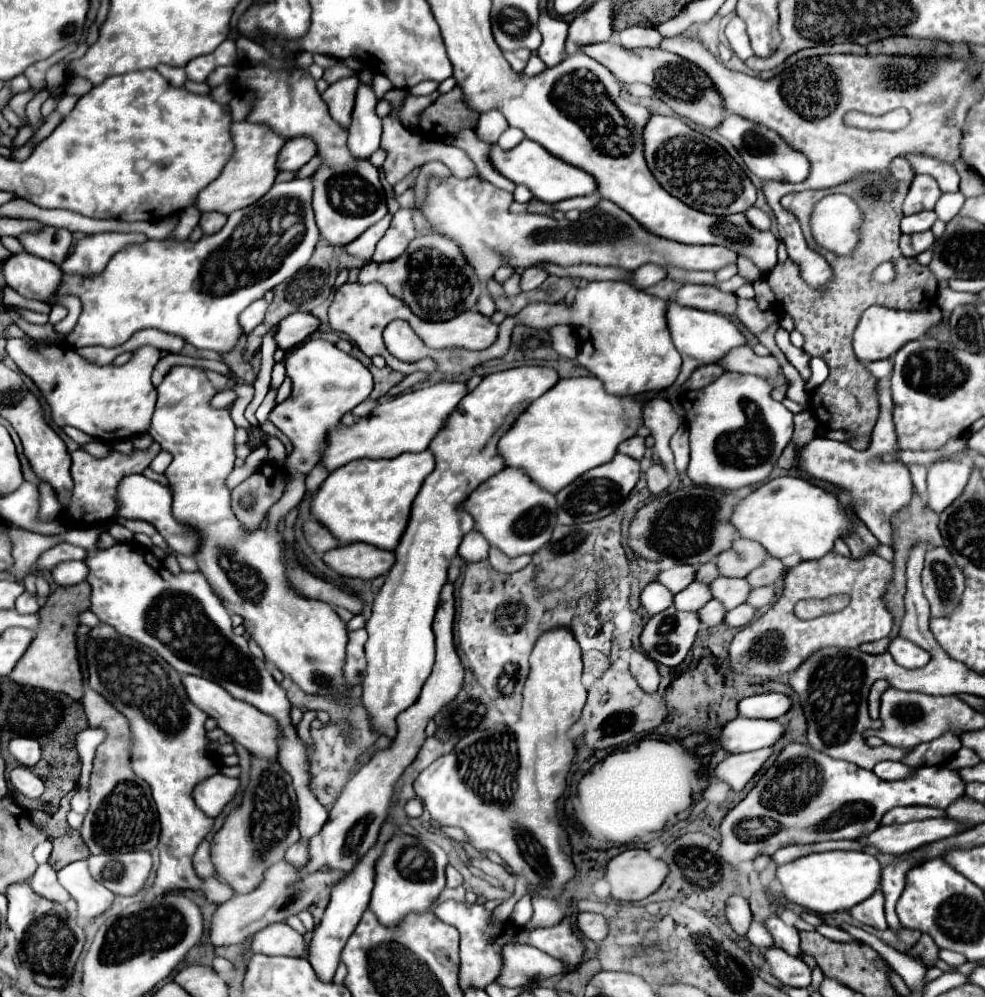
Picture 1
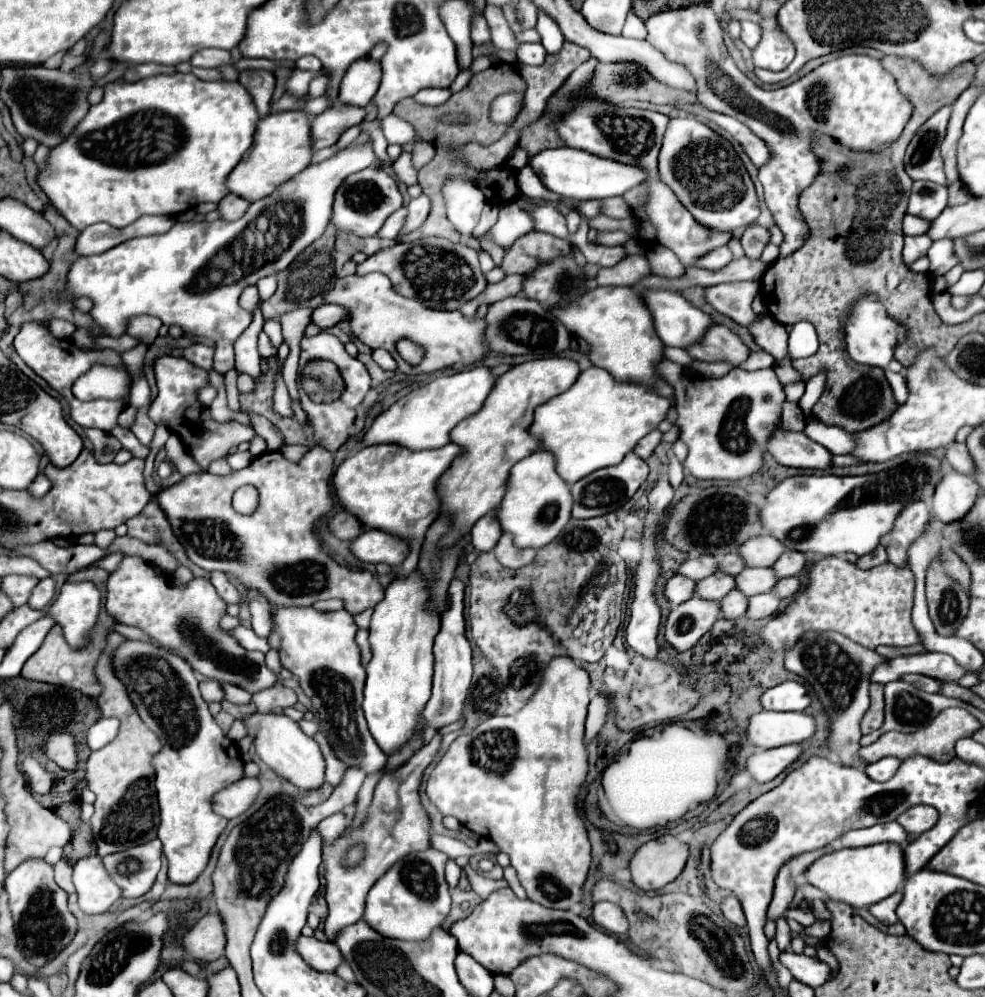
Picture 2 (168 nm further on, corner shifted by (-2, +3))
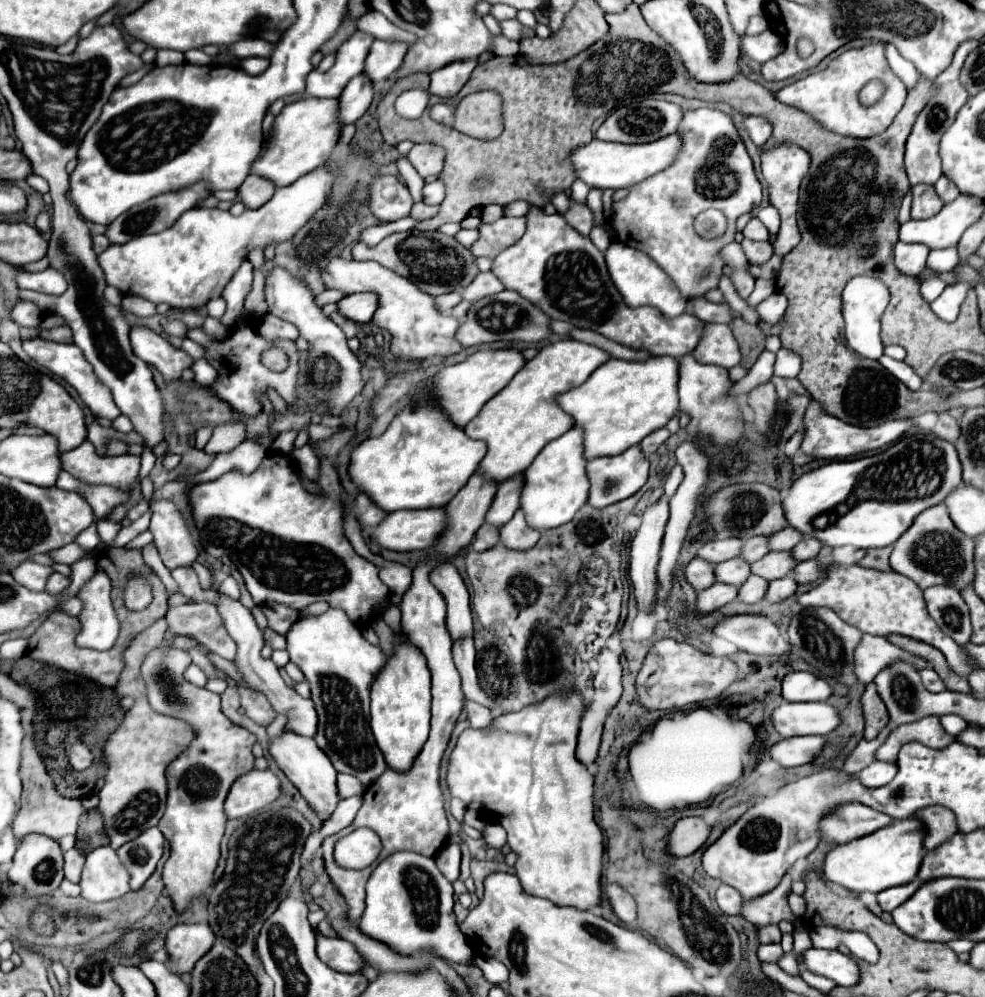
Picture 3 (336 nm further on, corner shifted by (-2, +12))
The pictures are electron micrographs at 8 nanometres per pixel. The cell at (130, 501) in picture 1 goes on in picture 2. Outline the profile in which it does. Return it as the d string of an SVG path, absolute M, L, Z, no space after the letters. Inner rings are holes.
M312 447L312 449L302 457L300 463L290 463L290 461L286 461L286 459L282 457L280 451L268 451L268 453L262 453L262 455L254 457L254 461L252 461L246 469L236 471L234 475L228 475L228 477L214 477L214 475L210 475L210 473L192 473L192 475L184 477L184 479L182 479L180 483L176 483L176 485L162 487L162 489L152 497L152 501L156 501L156 503L160 505L160 509L166 513L166 519L170 521L170 527L172 527L176 539L184 545L188 559L190 559L192 563L196 563L198 567L202 567L202 569L206 569L206 571L216 571L216 569L218 569L218 571L224 571L224 573L232 573L232 575L238 577L248 589L258 591L260 595L264 595L264 597L266 597L270 603L274 603L274 605L308 607L308 605L314 605L316 601L322 601L322 599L340 599L340 601L344 603L344 609L346 609L350 615L358 615L358 613L362 613L364 609L374 607L374 605L384 597L382 585L378 583L378 579L376 579L372 573L350 571L350 569L340 567L338 563L334 563L334 561L322 551L320 541L318 541L318 539L314 537L314 533L312 533L314 523L316 523L324 513L328 513L328 511L332 509L332 495L330 495L330 477L332 477L332 469L334 469L334 457L332 457L330 451L326 451L326 449L322 449L322 447ZM234 477L236 477L236 489L242 487L242 485L248 485L248 483L254 485L254 487L258 489L259 504L256 513L252 513L252 515L243 515L235 511L232 506L232 495L234 495L234 491L236 491L236 489L234 489Z

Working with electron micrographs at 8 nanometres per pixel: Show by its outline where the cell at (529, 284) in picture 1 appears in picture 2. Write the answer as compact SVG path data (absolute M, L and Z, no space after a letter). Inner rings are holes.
M506 275L500 283L494 283L486 287L486 291L478 297L480 303L496 303L500 299L506 299L506 297L512 297L512 295L518 295L524 287L524 281L526 281L526 275Z

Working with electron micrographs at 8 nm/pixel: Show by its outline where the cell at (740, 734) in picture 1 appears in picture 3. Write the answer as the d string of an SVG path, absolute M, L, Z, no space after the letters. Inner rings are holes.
M784 702L772 712L772 722L780 736L804 736L804 734L830 734L842 718L840 712L826 702Z

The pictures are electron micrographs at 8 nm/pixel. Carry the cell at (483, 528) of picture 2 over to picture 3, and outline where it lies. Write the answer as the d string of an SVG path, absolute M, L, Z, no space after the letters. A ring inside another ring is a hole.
M514 474L512 478L500 482L502 486L498 486L496 498L486 514L486 522L496 524L496 526L504 526L514 512L520 508L520 494L524 488L524 474Z

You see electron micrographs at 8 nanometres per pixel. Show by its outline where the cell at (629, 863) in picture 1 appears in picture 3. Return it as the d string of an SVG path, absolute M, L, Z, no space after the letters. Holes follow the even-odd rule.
M682 818L666 840L666 852L672 856L690 856L708 840L710 832L712 828L704 820Z

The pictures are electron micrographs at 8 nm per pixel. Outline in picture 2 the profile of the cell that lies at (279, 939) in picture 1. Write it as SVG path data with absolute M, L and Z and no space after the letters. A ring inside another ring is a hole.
M300 935L294 941L296 951L302 955L302 959L314 967L316 971L326 971L326 973L334 973L334 969L340 965L342 961L342 953L338 951L336 943L328 943L328 941L318 941L316 937L304 937Z

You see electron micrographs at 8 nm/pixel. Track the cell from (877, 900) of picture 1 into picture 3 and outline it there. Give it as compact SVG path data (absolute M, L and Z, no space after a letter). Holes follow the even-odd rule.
M914 880L914 882L904 884L904 886L894 886L894 888L882 890L882 892L878 892L878 904L880 904L886 912L892 912L892 910L898 908L902 902L906 902L906 900L910 898L910 894L914 894L920 886L922 886L922 882L920 882L920 880Z

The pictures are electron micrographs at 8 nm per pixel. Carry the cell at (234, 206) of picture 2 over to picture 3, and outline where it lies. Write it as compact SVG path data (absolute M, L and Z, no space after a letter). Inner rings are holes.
M250 174L246 182L240 186L240 196L248 208L264 206L276 192L276 184L258 174Z

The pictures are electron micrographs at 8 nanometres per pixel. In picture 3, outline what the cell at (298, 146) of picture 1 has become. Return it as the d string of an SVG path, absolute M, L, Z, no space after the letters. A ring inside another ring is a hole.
M364 74L352 78L340 96L340 122L354 124L358 118L364 116L364 112L372 104L372 98L374 98L372 82Z

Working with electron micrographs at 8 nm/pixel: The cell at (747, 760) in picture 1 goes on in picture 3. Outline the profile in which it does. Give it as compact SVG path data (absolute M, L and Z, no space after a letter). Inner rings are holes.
M794 736L774 744L770 756L784 768L802 766L812 762L822 752L826 742L828 742L826 736Z

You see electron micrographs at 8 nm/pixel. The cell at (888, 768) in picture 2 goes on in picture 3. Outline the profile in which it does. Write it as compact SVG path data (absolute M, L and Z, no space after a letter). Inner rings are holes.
M874 762L872 766L864 768L858 774L858 780L864 788L880 788L892 782L892 778L896 776L896 766L890 766L888 762Z

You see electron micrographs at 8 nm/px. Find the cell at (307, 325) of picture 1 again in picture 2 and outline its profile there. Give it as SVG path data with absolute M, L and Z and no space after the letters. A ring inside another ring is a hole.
M320 305L318 309L312 311L310 321L314 325L318 325L320 329L328 329L328 327L334 327L344 317L346 317L346 313L342 311L342 307L338 307L338 305Z

